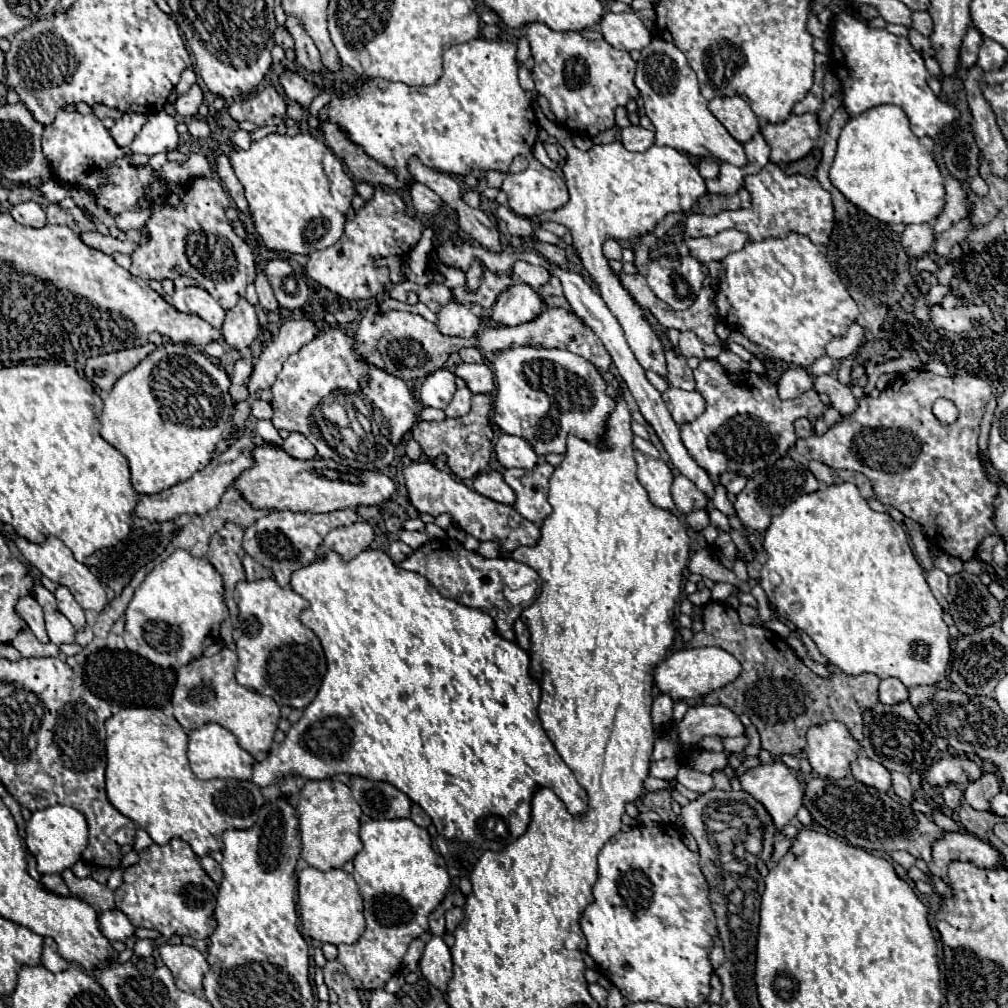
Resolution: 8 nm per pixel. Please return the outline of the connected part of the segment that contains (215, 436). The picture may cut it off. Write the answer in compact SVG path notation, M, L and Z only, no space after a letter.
M169 343L167 347L155 349L135 369L117 379L103 401L103 413L99 417L101 437L129 459L131 483L137 493L161 493L181 481L191 479L197 471L209 465L215 445L219 439L223 439L223 431L229 427L233 409L229 385L231 381L223 369L213 365L201 351L181 343Z

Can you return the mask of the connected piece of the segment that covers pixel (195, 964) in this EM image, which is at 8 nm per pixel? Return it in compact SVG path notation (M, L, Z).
M161 943L157 949L159 949L159 957L171 969L175 983L181 991L201 989L201 979L209 969L203 953L199 953L195 947L183 945L183 943L181 945Z

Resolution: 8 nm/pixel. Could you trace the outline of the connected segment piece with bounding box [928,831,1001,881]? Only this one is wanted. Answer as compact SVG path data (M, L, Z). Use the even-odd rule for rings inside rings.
M945 831L943 837L939 837L932 847L932 862L928 863L928 867L933 875L939 875L943 881L947 875L947 865L951 861L971 861L977 863L979 867L997 867L1001 865L1001 859L997 855L997 851L981 841L975 835L965 833L949 833Z

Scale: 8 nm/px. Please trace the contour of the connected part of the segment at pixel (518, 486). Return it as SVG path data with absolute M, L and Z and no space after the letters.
M537 463L533 469L507 469L503 473L505 483L515 491L515 509L527 521L541 525L545 517L551 515L551 505L547 501L549 479L553 475L549 463Z

